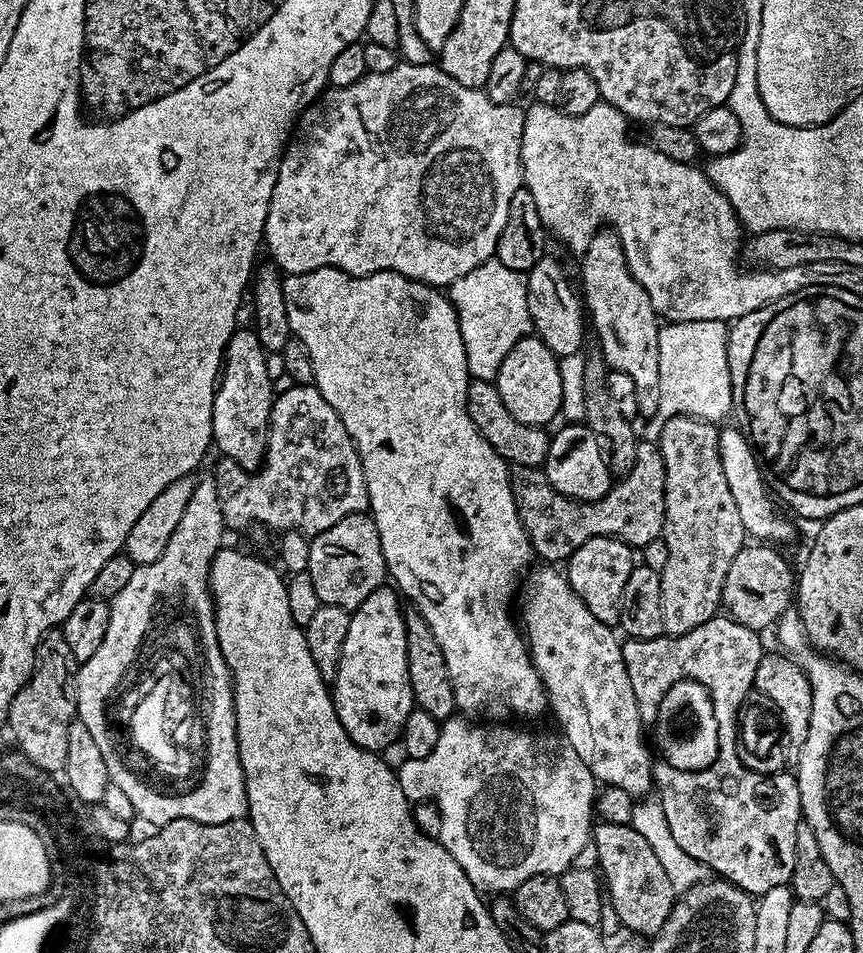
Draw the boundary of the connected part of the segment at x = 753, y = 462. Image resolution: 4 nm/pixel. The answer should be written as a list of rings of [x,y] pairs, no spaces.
[[[731,427],[720,432],[720,457],[722,468],[726,470],[726,482],[730,482],[730,494],[734,494],[734,506],[738,506],[738,514],[742,514],[745,533],[760,542],[780,542],[776,540],[790,539],[792,528],[776,513],[777,505],[764,483],[756,453],[753,452],[743,431],[739,427]]]

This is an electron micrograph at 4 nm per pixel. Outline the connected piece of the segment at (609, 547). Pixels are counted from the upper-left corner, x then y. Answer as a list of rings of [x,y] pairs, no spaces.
[[[595,536],[590,538],[566,561],[566,575],[570,586],[586,602],[590,614],[598,618],[598,622],[609,626],[620,624],[620,607],[626,590],[626,582],[634,567],[632,561],[633,549],[625,544],[623,539],[615,536]]]

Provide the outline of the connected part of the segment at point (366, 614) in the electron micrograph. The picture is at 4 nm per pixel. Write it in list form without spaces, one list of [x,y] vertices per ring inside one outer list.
[[[381,586],[374,589],[370,598],[366,598],[366,602],[362,602],[362,606],[358,606],[351,613],[350,630],[346,630],[346,642],[342,646],[338,674],[330,684],[330,702],[336,708],[338,718],[344,727],[344,733],[350,734],[351,740],[359,748],[375,753],[379,753],[386,746],[390,746],[390,742],[400,738],[406,718],[414,710],[408,677],[408,659],[406,658],[408,635],[404,625],[405,609],[400,608],[401,597],[391,587],[389,588]]]

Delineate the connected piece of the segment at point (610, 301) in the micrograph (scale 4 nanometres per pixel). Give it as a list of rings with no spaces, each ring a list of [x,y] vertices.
[[[601,230],[590,242],[580,264],[584,279],[582,300],[590,313],[590,328],[596,331],[595,340],[604,354],[605,362],[613,372],[630,374],[638,393],[640,416],[656,416],[660,410],[660,351],[658,338],[662,327],[654,306],[628,269],[624,248],[615,232]]]

